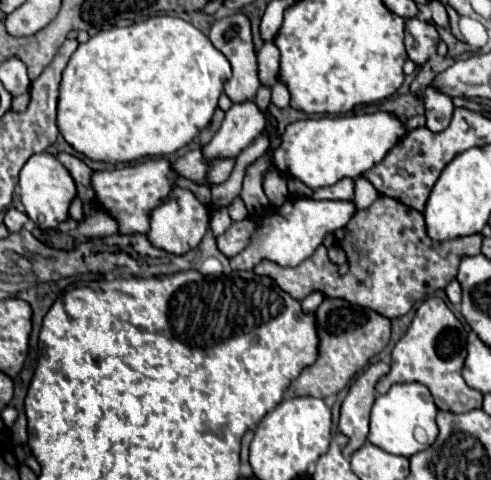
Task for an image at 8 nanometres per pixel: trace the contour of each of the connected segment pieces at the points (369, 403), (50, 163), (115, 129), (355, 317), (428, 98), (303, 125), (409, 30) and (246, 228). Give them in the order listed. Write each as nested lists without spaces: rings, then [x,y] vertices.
[[[383,362],[371,364],[349,388],[339,416],[339,430],[349,438],[349,444],[343,448],[345,456],[351,456],[361,448],[369,434],[369,412],[375,402],[375,384],[381,376],[389,372],[389,366]]]
[[[41,152],[35,156],[29,156],[27,164],[23,164],[19,172],[19,192],[21,202],[25,206],[27,216],[37,224],[39,228],[57,228],[59,222],[69,218],[69,204],[75,198],[75,182],[67,168],[49,152]]]
[[[153,16],[153,18],[147,18],[147,20],[139,22],[139,24],[133,24],[129,28],[103,30],[103,32],[91,36],[85,44],[77,46],[77,50],[73,52],[67,68],[63,70],[63,80],[61,80],[61,86],[59,86],[59,104],[57,104],[57,126],[59,126],[61,136],[77,152],[85,154],[91,160],[119,164],[119,162],[133,162],[133,160],[147,158],[147,156],[169,156],[169,154],[177,152],[179,148],[187,146],[211,122],[211,116],[213,116],[213,112],[217,108],[217,100],[219,100],[219,96],[223,92],[223,84],[229,78],[231,78],[229,60],[211,44],[211,40],[201,30],[197,30],[191,22],[185,22],[185,20],[181,20],[177,16]]]
[[[325,298],[323,304],[317,308],[315,328],[319,336],[319,358],[289,384],[291,396],[325,398],[329,394],[337,394],[359,370],[367,366],[367,362],[375,354],[379,354],[387,346],[391,334],[391,322],[385,316],[369,308],[351,306],[345,300],[333,298]]]
[[[427,88],[425,90],[425,126],[431,130],[431,132],[441,132],[449,126],[451,122],[451,116],[453,116],[453,102],[449,96],[433,90],[433,88]]]
[[[375,112],[375,114],[361,114],[361,116],[323,116],[323,118],[309,118],[293,122],[285,128],[281,134],[281,144],[277,150],[273,150],[273,164],[275,168],[291,178],[301,180],[311,190],[331,186],[339,182],[341,178],[357,178],[365,170],[369,170],[373,164],[383,160],[389,148],[393,148],[401,138],[405,136],[405,126],[399,118],[387,112]]]
[[[419,18],[405,20],[405,46],[409,60],[417,66],[425,64],[435,52],[439,44],[439,34],[433,24],[421,22]]]
[[[251,220],[233,222],[233,226],[231,226],[225,234],[217,236],[217,248],[219,248],[227,258],[239,254],[239,252],[249,244],[251,234],[253,234],[253,228],[255,228],[255,226],[253,226]]]

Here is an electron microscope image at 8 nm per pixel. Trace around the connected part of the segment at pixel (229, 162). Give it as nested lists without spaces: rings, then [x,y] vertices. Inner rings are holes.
[[[227,158],[227,160],[213,160],[211,168],[209,168],[209,174],[207,174],[207,180],[213,182],[213,184],[223,184],[231,170],[235,166],[235,158]]]

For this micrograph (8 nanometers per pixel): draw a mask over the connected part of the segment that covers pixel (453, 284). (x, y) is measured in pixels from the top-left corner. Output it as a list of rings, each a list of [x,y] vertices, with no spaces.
[[[451,280],[449,282],[449,286],[445,288],[445,292],[447,292],[447,298],[451,300],[451,304],[461,304],[461,284],[457,282],[457,280]]]

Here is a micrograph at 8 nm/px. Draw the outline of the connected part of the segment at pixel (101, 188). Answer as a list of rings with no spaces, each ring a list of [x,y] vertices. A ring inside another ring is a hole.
[[[167,158],[145,160],[135,166],[123,166],[115,170],[93,170],[91,188],[93,188],[93,206],[107,212],[117,224],[119,234],[147,234],[151,212],[163,204],[171,192],[177,188],[175,178],[179,174],[171,168]]]

